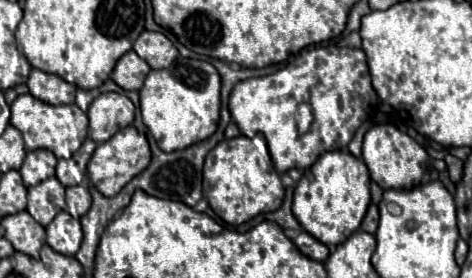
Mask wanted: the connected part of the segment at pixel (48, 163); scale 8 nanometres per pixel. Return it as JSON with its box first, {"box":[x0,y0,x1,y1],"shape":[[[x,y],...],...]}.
{"box":[20,150,56,186],"shape":[[[34,150],[26,154],[20,174],[22,174],[24,186],[34,186],[42,180],[52,178],[54,170],[56,170],[56,156],[50,150]]]}

